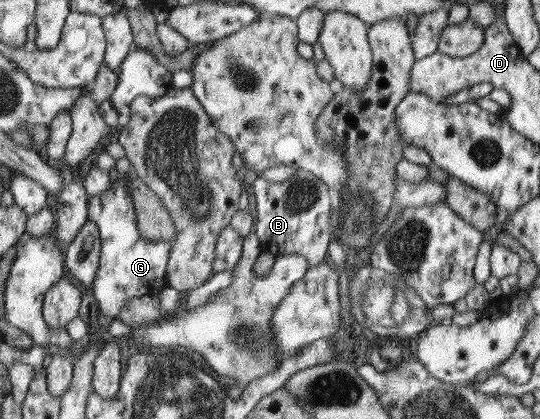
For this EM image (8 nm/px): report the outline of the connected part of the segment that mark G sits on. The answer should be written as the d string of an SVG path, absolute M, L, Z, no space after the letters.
M114 172L110 187L104 193L87 199L88 219L93 219L98 224L102 239L101 262L91 288L100 311L111 320L117 319L113 315L113 303L117 297L121 297L117 307L123 307L125 299L139 298L149 293L151 287L161 289L165 286L165 267L170 261L171 249L174 249L172 241L155 242L141 238L137 230L137 215L133 209L134 199L130 193L128 176L130 173Z

